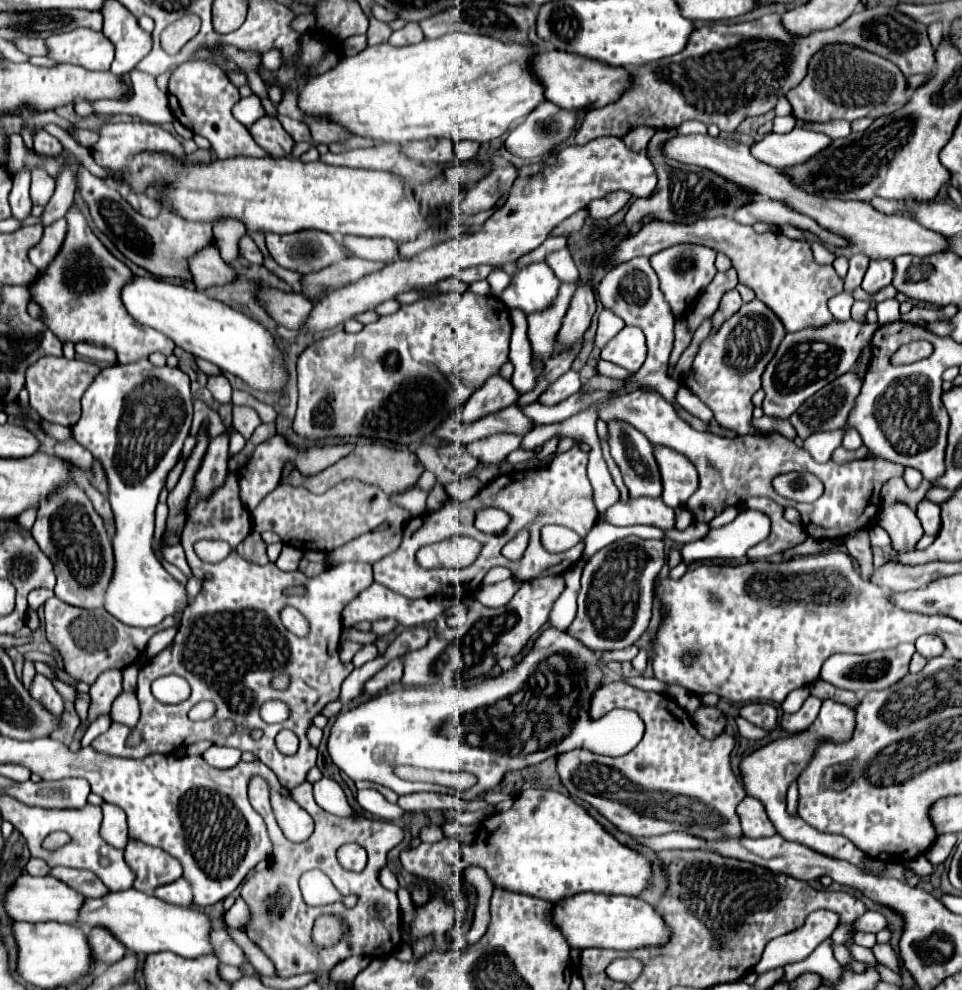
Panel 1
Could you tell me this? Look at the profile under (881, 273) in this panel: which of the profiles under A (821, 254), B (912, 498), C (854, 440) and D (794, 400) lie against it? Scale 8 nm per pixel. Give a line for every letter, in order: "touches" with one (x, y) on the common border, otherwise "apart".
A: apart
B: apart
C: apart
D: apart

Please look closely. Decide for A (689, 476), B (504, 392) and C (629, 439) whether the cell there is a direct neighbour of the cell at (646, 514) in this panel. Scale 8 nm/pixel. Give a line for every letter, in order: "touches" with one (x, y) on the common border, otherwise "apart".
A: touches (665, 503)
B: apart
C: touches (645, 496)

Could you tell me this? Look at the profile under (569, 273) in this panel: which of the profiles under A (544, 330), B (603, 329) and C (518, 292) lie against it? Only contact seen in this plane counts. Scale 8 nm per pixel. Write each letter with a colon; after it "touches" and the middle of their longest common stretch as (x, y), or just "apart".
A: touches (570, 283)
B: apart
C: touches (553, 271)

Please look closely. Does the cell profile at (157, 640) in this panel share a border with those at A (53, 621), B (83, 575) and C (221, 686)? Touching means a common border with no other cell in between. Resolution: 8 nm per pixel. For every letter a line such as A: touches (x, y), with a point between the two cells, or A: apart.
A: touches (159, 631)
B: apart
C: touches (170, 643)

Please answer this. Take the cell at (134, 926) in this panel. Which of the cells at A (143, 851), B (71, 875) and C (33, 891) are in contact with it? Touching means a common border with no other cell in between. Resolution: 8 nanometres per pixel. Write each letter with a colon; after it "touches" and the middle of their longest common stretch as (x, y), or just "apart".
A: touches (142, 890)
B: touches (97, 897)
C: touches (81, 910)

